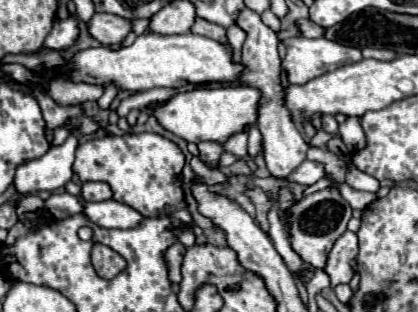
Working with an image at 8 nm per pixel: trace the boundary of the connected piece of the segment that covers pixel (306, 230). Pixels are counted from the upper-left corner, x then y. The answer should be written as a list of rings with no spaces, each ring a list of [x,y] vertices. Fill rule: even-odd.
[[[336,185],[306,195],[302,201],[294,203],[290,209],[290,219],[292,219],[292,249],[312,267],[326,267],[326,255],[330,253],[330,247],[334,247],[336,239],[346,233],[346,225],[352,217],[352,207],[348,201],[340,195],[340,189]]]

